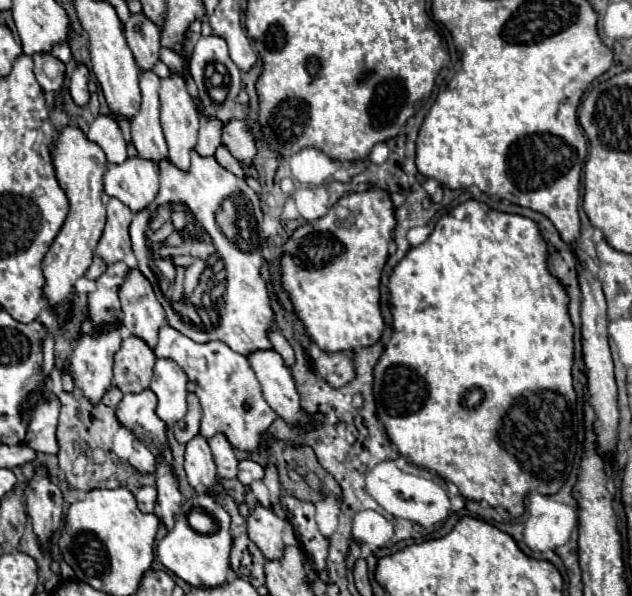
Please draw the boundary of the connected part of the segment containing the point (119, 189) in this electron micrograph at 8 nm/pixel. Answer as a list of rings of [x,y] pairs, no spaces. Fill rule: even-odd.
[[[141,156],[127,158],[121,164],[109,164],[105,174],[105,194],[119,198],[133,212],[143,210],[155,200],[159,190],[159,176],[155,174],[155,162]]]

